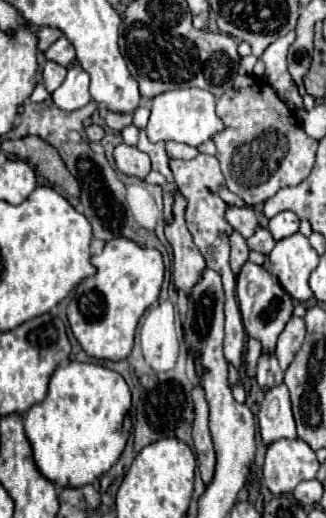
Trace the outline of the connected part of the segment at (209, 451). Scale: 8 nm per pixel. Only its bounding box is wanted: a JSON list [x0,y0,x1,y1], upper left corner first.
[191,385,215,483]

